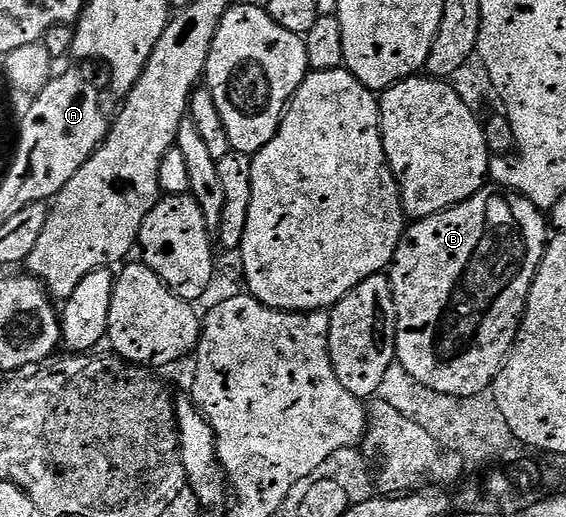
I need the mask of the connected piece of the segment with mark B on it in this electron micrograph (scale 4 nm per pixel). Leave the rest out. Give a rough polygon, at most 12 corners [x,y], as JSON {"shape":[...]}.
{"shape":[[523,194],[413,221],[390,267],[396,361],[496,380],[550,241]]}

